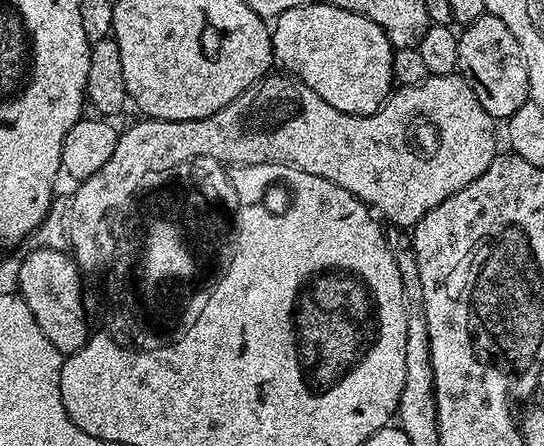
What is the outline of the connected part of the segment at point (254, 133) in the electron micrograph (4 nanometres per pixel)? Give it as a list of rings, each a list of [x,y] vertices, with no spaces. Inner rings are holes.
[[[270,73],[266,75],[264,79],[254,83],[252,87],[248,87],[239,97],[235,97],[235,101],[223,105],[223,109],[219,109],[202,119],[175,121],[174,119],[151,119],[145,117],[140,120],[142,123],[133,123],[126,131],[122,130],[117,136],[115,153],[111,153],[111,158],[107,160],[107,165],[103,165],[103,169],[99,169],[99,173],[80,180],[76,184],[77,192],[74,193],[73,204],[69,207],[69,243],[73,246],[71,254],[82,272],[86,272],[89,267],[93,267],[93,259],[97,259],[97,243],[105,243],[105,239],[101,239],[101,235],[93,235],[93,223],[97,223],[97,219],[101,219],[101,215],[105,215],[105,211],[109,211],[109,207],[113,207],[113,203],[121,203],[121,195],[125,195],[125,191],[131,191],[136,196],[137,193],[133,189],[133,183],[137,183],[137,179],[148,180],[152,175],[161,175],[164,171],[165,174],[172,173],[177,165],[182,165],[193,158],[213,157],[215,161],[234,167],[250,167],[251,165],[263,165],[264,163],[278,163],[279,165],[294,167],[303,173],[311,173],[315,177],[323,177],[327,181],[347,189],[347,193],[351,193],[355,198],[372,208],[382,220],[390,219],[388,222],[392,226],[412,229],[422,217],[427,213],[431,213],[431,209],[435,209],[435,205],[447,201],[447,197],[451,197],[455,193],[459,193],[459,189],[471,185],[471,181],[475,181],[475,177],[482,175],[491,165],[491,161],[497,158],[499,154],[499,148],[497,148],[498,124],[487,113],[487,109],[483,109],[483,105],[479,105],[479,97],[475,97],[475,93],[471,93],[471,85],[467,85],[467,81],[460,73],[429,75],[421,83],[416,83],[414,87],[398,86],[390,94],[388,100],[382,103],[379,110],[370,115],[348,115],[343,113],[339,109],[335,109],[335,105],[327,105],[327,101],[323,101],[323,97],[319,97],[319,93],[315,93],[315,89],[308,87],[302,79],[294,79],[288,73],[280,74]]]

